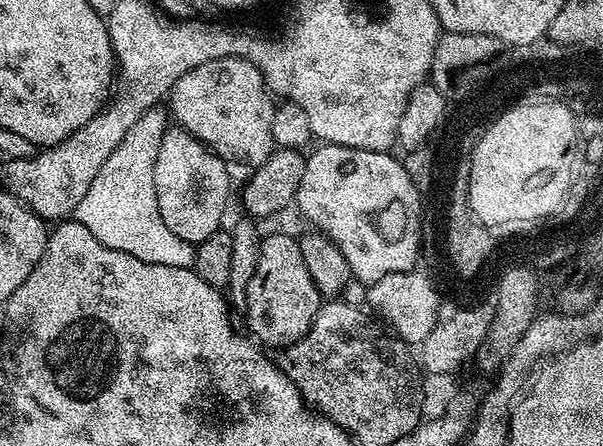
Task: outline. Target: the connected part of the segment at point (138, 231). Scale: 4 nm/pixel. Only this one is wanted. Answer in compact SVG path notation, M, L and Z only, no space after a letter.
M164 104L143 111L131 125L131 131L123 135L119 147L107 155L107 163L99 167L99 175L95 175L87 195L79 202L75 219L109 249L135 255L135 259L143 263L192 269L194 242L179 239L179 235L163 223L155 195L155 159L159 159L159 143L163 143L163 135L170 125L171 117Z

